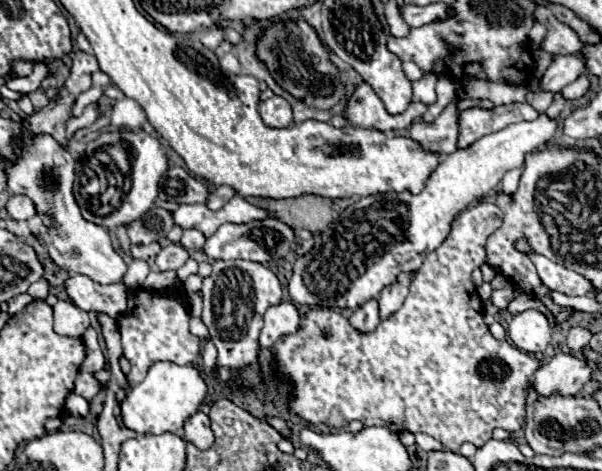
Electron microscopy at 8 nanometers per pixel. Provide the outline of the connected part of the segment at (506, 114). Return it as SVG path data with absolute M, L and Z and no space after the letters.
M505 104L493 106L491 110L485 108L467 108L461 112L459 120L459 148L467 148L481 136L497 132L509 124L521 120L535 120L539 112L533 110L529 104Z

